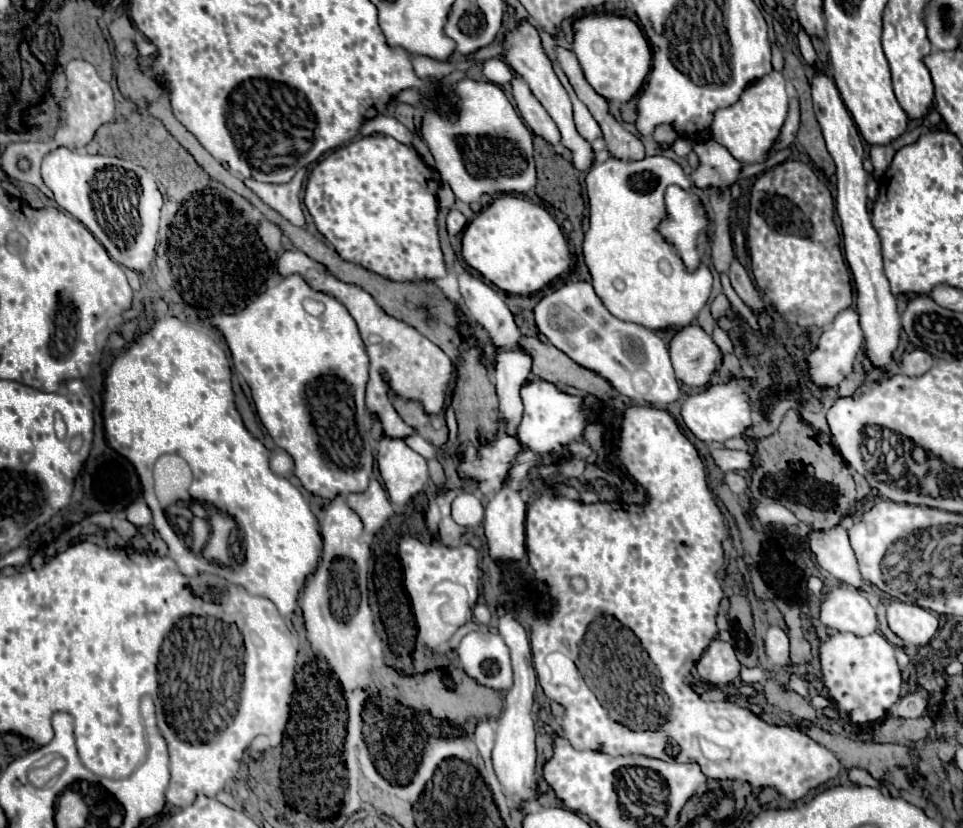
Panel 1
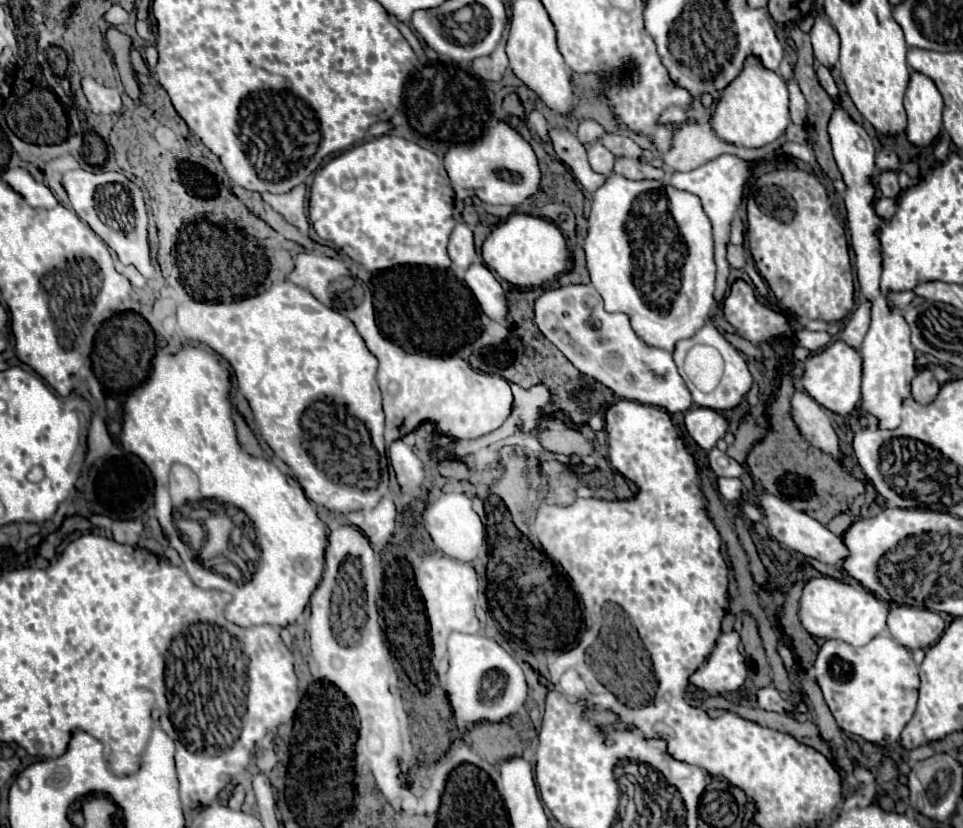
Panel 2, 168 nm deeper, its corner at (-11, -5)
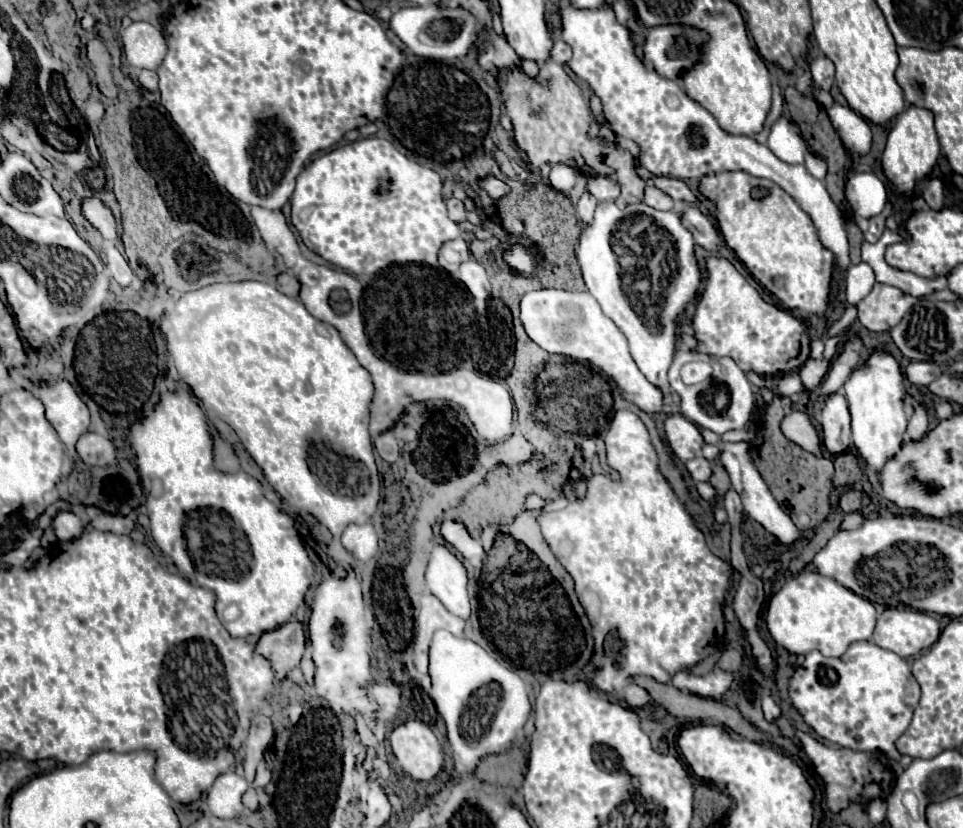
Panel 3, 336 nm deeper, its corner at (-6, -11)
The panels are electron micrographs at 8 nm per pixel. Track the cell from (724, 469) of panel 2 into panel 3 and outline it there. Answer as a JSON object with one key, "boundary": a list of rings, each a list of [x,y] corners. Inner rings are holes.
{"boundary":[[[697,456],[689,462],[685,462],[685,466],[695,482],[707,482],[711,478],[711,464],[703,456]]]}

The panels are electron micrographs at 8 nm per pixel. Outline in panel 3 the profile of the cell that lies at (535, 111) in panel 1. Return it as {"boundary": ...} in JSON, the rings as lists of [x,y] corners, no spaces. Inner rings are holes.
{"boundary":[[[585,192],[585,194],[579,198],[579,202],[577,202],[577,214],[579,214],[581,222],[589,224],[589,220],[593,220],[595,208],[597,208],[597,200],[595,200],[591,194]]]}

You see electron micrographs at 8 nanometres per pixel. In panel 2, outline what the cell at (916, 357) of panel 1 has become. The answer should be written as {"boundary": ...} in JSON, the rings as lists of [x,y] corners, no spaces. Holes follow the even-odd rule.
{"boundary":[[[922,368],[916,374],[916,378],[912,380],[912,396],[914,396],[914,400],[918,400],[922,404],[932,402],[934,396],[938,394],[938,390],[940,390],[940,384],[934,378],[934,372],[930,368]]]}

